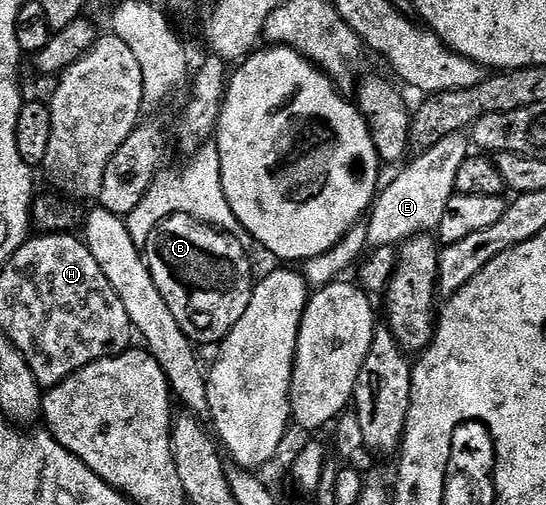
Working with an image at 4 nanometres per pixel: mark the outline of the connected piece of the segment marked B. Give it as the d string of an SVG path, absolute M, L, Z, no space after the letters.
M171 215L160 222L148 239L145 250L145 262L161 297L172 311L177 325L192 344L212 343L218 345L224 337L241 321L241 313L249 309L251 300L251 263L243 252L241 244L230 234L216 230L208 224L187 215Z

